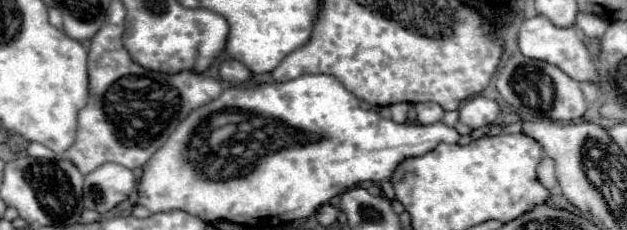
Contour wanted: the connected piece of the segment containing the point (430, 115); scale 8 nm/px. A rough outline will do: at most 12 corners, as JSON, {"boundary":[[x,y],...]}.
{"boundary":[[417,103],[417,119],[421,125],[437,123],[445,111],[437,103]]}

